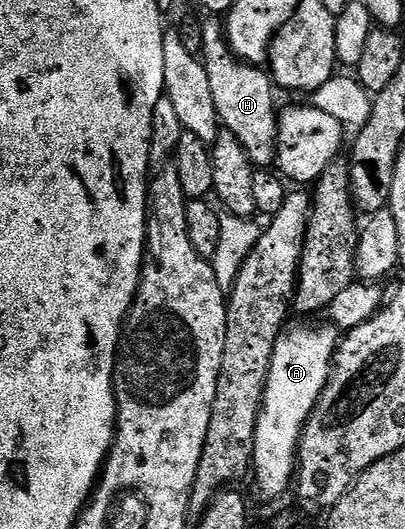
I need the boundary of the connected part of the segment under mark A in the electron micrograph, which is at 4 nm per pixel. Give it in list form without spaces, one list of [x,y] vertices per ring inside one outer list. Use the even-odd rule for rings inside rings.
[[[330,324],[324,326],[291,326],[288,325],[279,335],[273,360],[267,377],[267,387],[263,393],[263,406],[259,410],[259,419],[255,425],[255,456],[253,459],[253,479],[255,486],[267,498],[279,498],[293,482],[297,469],[299,437],[303,435],[303,426],[313,412],[321,392],[331,375],[331,362],[335,358],[335,349],[341,341],[340,331]]]

